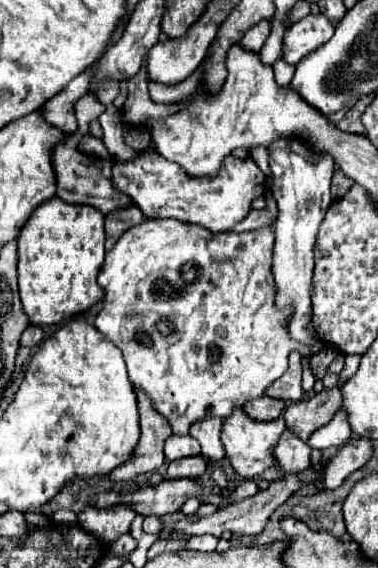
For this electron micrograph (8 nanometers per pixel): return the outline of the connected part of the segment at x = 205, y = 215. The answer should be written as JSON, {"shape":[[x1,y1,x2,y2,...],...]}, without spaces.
{"shape":[[143,150,133,160,113,164,113,184,129,194,147,218,177,218,213,232,229,232,251,212,251,202,265,194,265,174,251,156,225,158,215,178,191,178,181,166,173,166,153,150]]}

